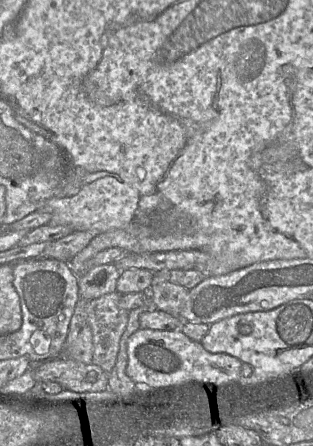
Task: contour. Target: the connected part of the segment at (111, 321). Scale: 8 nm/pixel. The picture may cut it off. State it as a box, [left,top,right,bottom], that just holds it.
[87,291,129,374]

